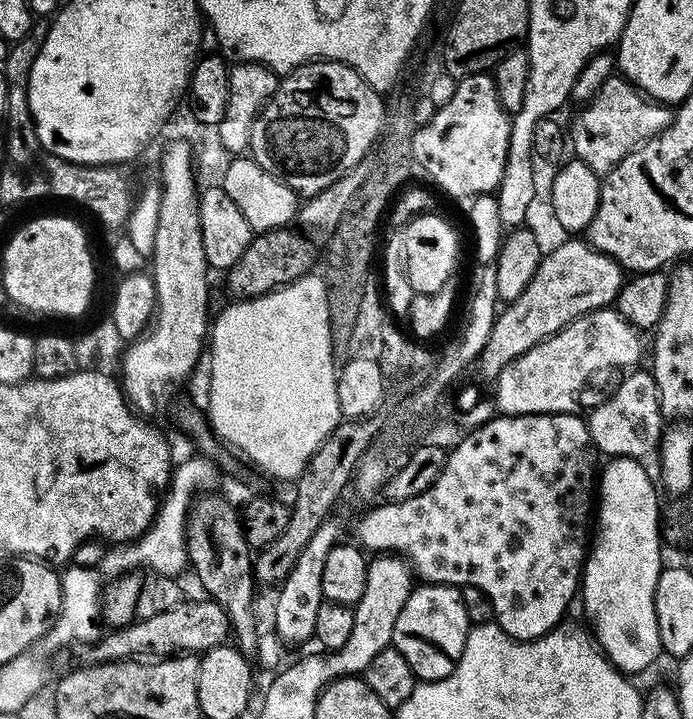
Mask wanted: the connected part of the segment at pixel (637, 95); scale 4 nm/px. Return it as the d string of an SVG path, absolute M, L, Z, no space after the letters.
M613 74L604 83L602 90L593 100L587 101L581 108L584 109L577 114L572 128L570 124L570 148L575 159L580 160L586 166L590 166L590 170L594 170L597 176L601 178L612 172L614 166L618 166L618 162L622 162L622 158L629 156L634 149L645 144L650 138L657 136L662 130L666 130L666 126L672 124L674 115L673 109L669 105L659 103L641 94L635 84L628 83L627 80L616 74Z

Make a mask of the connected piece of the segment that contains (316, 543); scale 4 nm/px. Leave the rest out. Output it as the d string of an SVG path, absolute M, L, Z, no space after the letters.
M327 520L314 532L306 546L303 547L294 569L290 572L284 583L279 587L279 592L274 604L274 634L286 646L300 644L313 637L315 619L318 618L318 608L323 603L322 575L326 566L327 555L330 550L343 537L338 523Z

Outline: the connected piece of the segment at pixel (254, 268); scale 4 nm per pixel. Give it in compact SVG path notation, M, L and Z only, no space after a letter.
M291 227L275 228L269 232L262 232L253 235L250 246L246 246L242 258L238 258L238 262L234 262L234 266L230 266L226 270L228 276L228 292L237 301L252 300L256 296L265 296L267 292L272 292L275 288L285 288L287 284L292 284L298 278L309 275L312 263L316 260L316 248L305 235L303 231L295 230L292 232Z

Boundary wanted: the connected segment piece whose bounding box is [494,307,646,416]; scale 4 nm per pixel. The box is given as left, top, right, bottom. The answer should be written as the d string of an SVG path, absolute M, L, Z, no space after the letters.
M611 307L600 308L597 312L587 312L574 322L570 322L561 332L555 332L550 338L546 338L538 346L526 350L510 366L506 366L495 377L496 397L494 403L505 416L529 416L532 412L571 412L575 413L576 395L584 388L584 383L595 372L604 372L607 368L631 369L641 362L640 355L645 355L646 344L640 341L641 333L630 322L626 322L620 313Z

